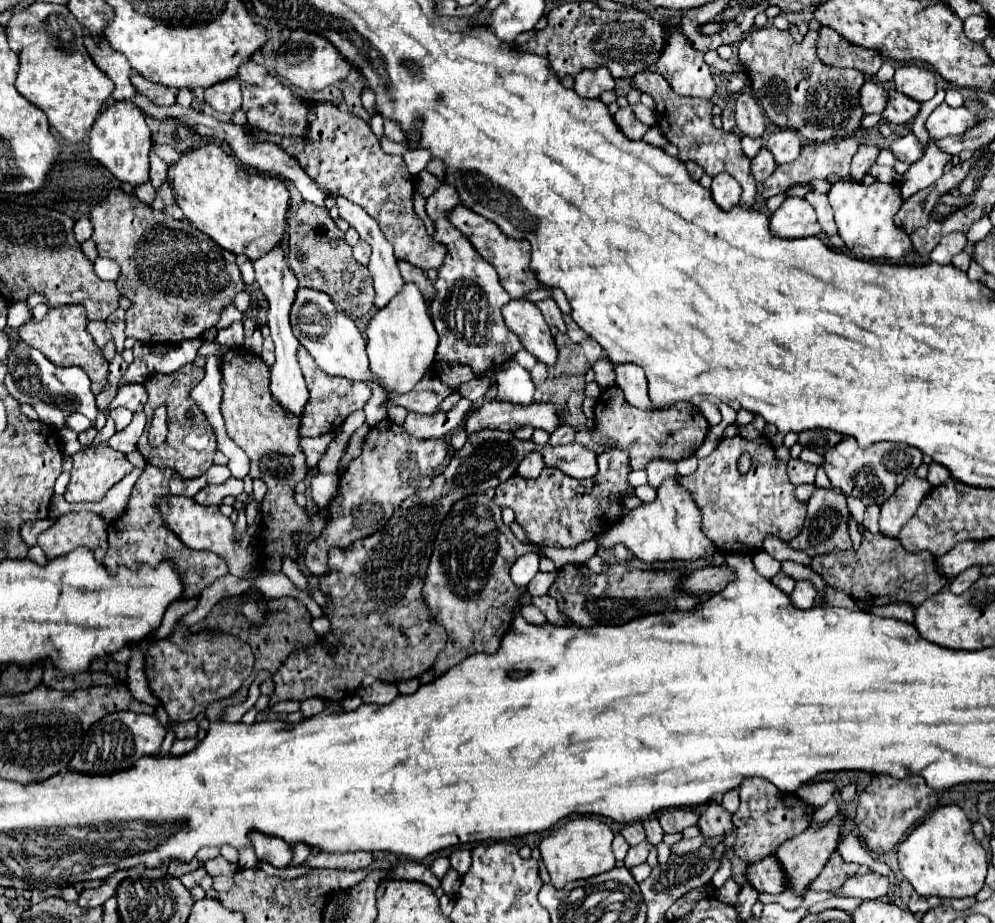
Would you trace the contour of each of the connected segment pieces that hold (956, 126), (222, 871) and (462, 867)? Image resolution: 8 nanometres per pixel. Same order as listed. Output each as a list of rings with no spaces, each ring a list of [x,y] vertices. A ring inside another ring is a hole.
[[[945,102],[937,106],[931,116],[927,118],[927,130],[931,138],[945,138],[945,136],[963,136],[969,128],[977,126],[979,120],[971,110],[965,106],[951,108]]]
[[[222,856],[208,860],[203,863],[205,870],[212,876],[226,875],[232,876],[239,870],[239,863],[231,864]]]
[[[459,848],[449,856],[451,868],[455,868],[459,874],[465,874],[471,868],[471,852],[467,848]]]

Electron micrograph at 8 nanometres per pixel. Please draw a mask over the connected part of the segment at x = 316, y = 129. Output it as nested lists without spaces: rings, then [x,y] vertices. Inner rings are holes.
[[[331,102],[311,104],[307,138],[295,138],[309,148],[307,174],[321,186],[341,192],[351,202],[365,208],[377,220],[385,238],[393,244],[397,260],[405,260],[421,270],[439,268],[445,260],[445,248],[427,234],[421,218],[413,210],[413,176],[401,156],[385,154],[369,124],[355,114],[337,108]]]

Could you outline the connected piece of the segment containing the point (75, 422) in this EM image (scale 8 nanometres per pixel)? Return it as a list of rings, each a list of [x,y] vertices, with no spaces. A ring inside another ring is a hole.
[[[73,414],[73,416],[69,416],[69,418],[67,418],[67,426],[71,426],[71,428],[79,434],[79,432],[89,430],[89,428],[93,426],[93,420],[85,418],[83,414]]]

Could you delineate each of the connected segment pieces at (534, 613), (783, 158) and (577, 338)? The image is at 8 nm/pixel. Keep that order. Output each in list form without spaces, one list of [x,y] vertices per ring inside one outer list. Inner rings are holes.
[[[533,604],[523,606],[523,608],[521,608],[521,616],[523,616],[529,624],[535,624],[535,626],[541,626],[541,624],[545,624],[545,622],[547,622],[545,614],[541,614]]]
[[[779,130],[769,136],[767,150],[775,156],[777,164],[793,162],[801,152],[801,138],[793,130]]]
[[[565,316],[565,326],[567,326],[567,336],[569,336],[573,342],[581,342],[581,340],[587,338],[587,334],[585,334],[569,316]]]

